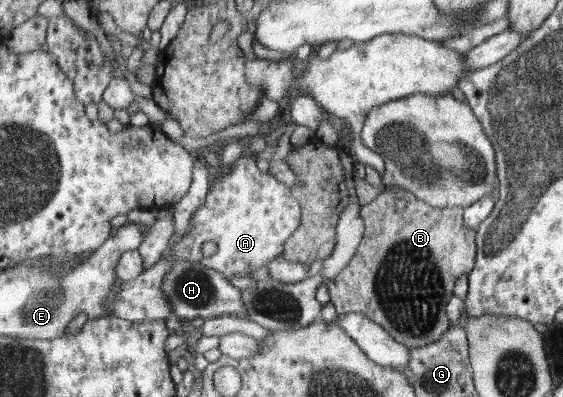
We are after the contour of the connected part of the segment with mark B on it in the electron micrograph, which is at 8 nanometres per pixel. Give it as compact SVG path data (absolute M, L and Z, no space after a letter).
M385 191L379 199L364 205L361 215L365 219L366 233L357 254L338 278L327 284L337 316L365 314L411 348L441 340L452 327L447 311L454 296L453 289L459 277L468 276L475 268L478 256L477 230L469 229L464 223L464 208L439 209L416 198L409 199L404 212L399 212L394 200L391 201L391 193Z

